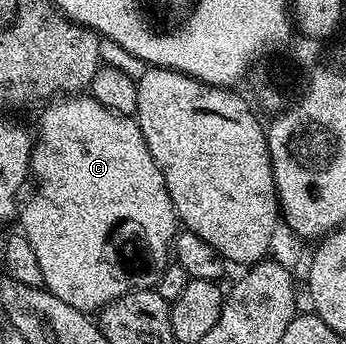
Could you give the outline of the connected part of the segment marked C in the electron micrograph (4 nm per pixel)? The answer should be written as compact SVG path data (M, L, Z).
M85 93L78 94L76 97L54 98L46 107L49 108L42 113L41 120L37 123L33 155L29 158L32 178L34 180L37 178L41 182L41 188L26 203L24 200L19 211L20 230L27 237L27 241L31 241L31 249L35 249L35 258L39 260L39 269L43 269L45 290L50 291L52 295L59 297L59 301L63 301L75 309L86 313L97 313L119 297L123 297L128 291L156 288L159 277L171 262L171 248L174 239L179 234L177 210L173 208L161 167L155 161L155 157L151 157L151 149L147 149L147 141L143 137L141 126L137 124L136 118L120 115L118 111L107 109L99 101Z

